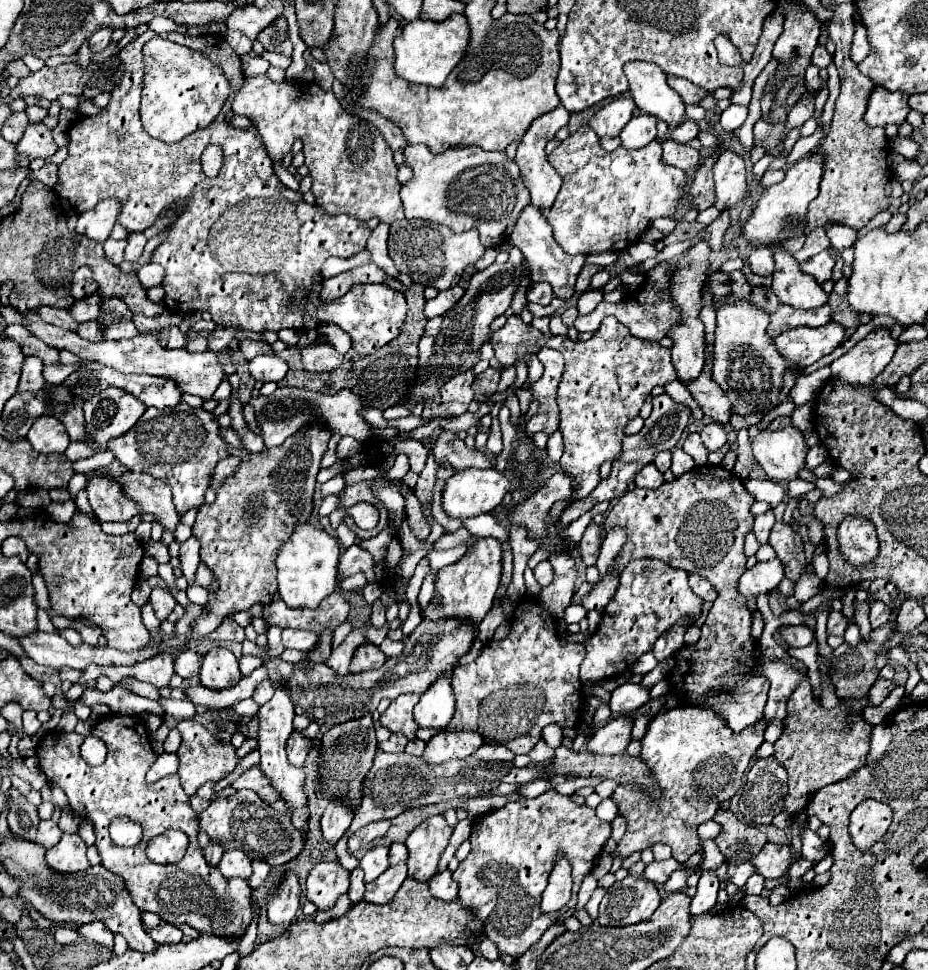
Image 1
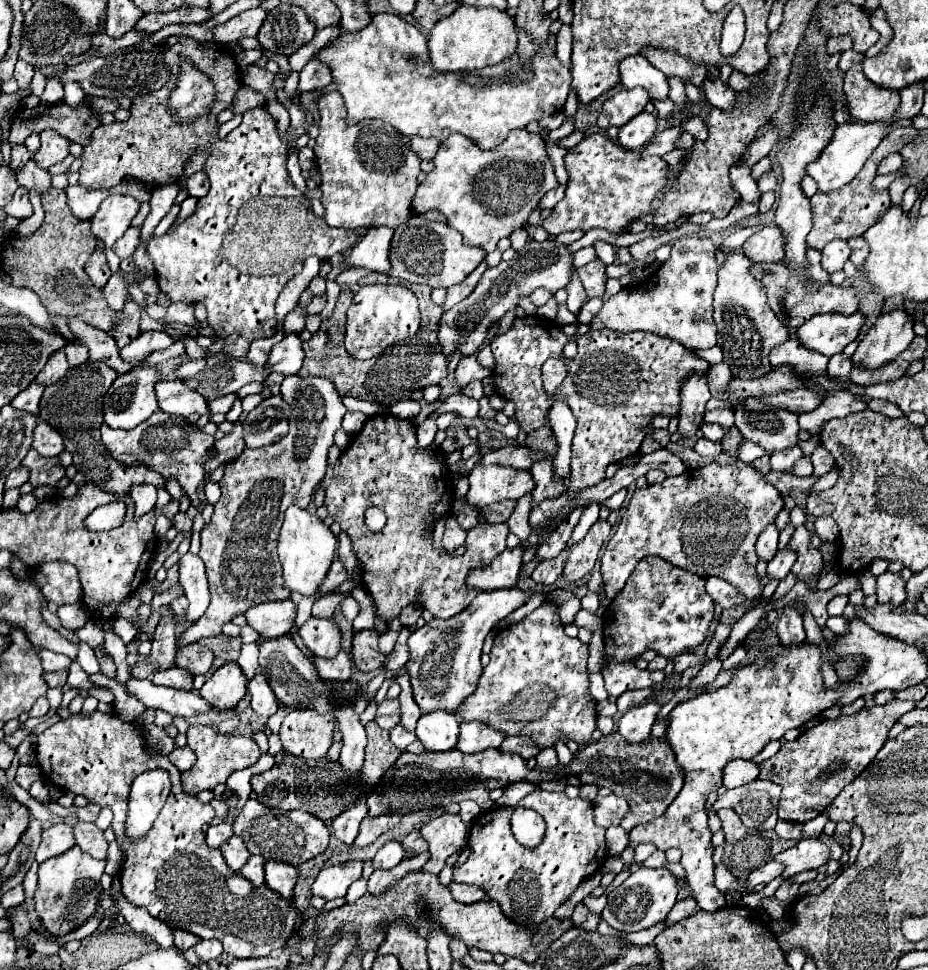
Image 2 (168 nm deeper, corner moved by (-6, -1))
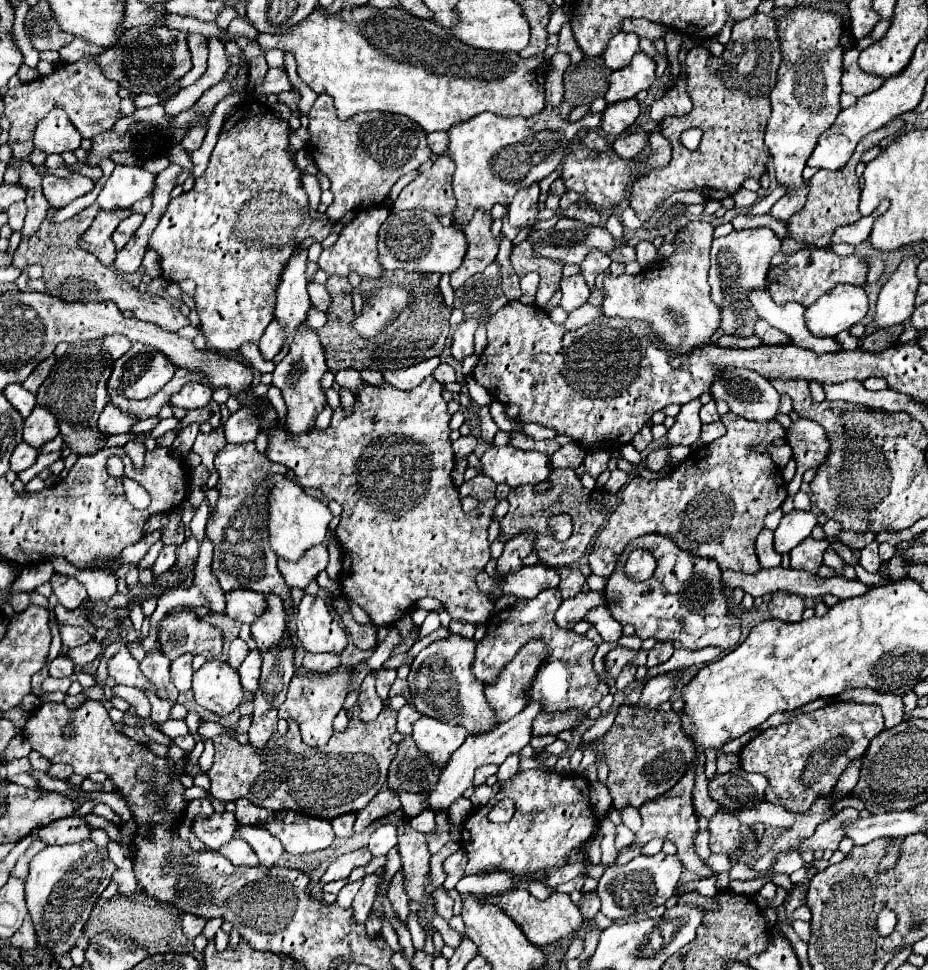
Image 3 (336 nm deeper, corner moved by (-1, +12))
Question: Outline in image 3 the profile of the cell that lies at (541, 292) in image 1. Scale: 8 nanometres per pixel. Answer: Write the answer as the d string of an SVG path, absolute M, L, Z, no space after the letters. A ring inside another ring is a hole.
M531 272L531 274L527 274L527 276L521 278L521 292L523 294L535 294L537 286L539 286L539 274Z

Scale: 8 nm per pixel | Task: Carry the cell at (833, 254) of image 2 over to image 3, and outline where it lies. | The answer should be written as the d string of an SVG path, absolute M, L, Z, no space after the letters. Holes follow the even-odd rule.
M883 200L871 216L863 216L863 218L861 218L861 220L857 220L855 224L849 224L849 226L841 226L841 228L837 228L837 230L835 230L835 234L833 234L831 244L847 242L847 244L857 246L857 244L865 242L865 240L869 238L871 230L873 230L875 220L877 220L881 214L885 214L885 212L887 212L887 208L889 208L889 200Z

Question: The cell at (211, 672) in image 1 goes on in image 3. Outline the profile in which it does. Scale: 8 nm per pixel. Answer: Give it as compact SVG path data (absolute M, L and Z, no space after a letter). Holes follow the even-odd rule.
M211 660L193 674L193 694L199 706L219 716L227 716L239 706L243 688L237 672L229 664Z

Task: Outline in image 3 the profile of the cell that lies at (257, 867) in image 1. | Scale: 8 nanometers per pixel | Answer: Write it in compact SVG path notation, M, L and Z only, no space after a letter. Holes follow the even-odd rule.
M231 840L223 848L217 850L221 856L225 856L233 866L259 866L259 858L255 852L251 852L251 846L243 840Z

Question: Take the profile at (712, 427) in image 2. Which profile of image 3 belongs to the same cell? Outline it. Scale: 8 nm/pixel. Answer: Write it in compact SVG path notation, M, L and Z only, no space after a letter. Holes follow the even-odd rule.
M711 400L711 402L707 402L707 404L701 406L701 422L703 422L703 424L711 424L711 422L715 422L715 420L719 420L719 414L717 414L715 400Z

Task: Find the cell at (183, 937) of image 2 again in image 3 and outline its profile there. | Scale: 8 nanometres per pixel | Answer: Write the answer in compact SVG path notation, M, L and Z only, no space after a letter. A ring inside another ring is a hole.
M195 914L183 916L183 930L185 930L185 936L189 936L191 940L201 934L205 924L207 924L207 918L203 918L203 916L195 916Z

